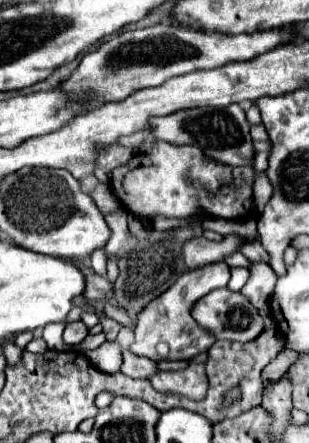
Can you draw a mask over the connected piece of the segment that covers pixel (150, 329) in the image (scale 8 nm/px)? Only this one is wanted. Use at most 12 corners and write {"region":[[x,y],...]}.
{"region":[[224,261],[186,271],[138,313],[134,355],[192,359],[216,339],[192,303],[226,287]]}

